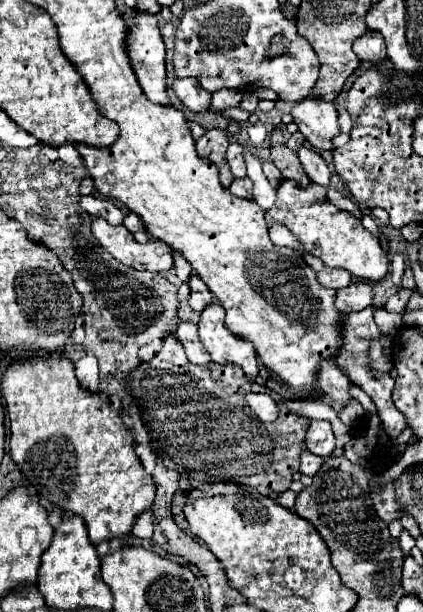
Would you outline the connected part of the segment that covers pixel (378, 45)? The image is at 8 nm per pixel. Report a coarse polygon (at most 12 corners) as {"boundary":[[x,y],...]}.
{"boundary":[[365,31],[353,51],[361,61],[387,55],[383,35]]}

